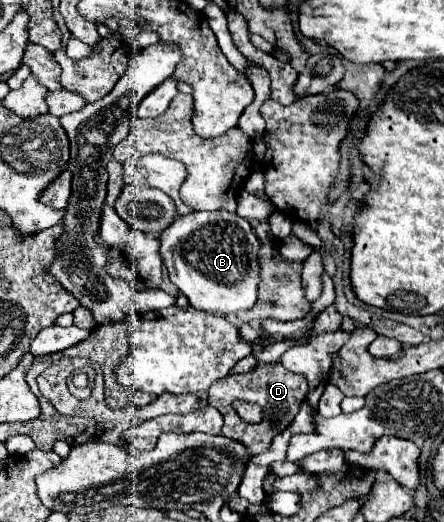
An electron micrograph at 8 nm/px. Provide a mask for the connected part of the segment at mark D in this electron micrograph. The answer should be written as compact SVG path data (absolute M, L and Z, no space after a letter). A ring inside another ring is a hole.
M258 364L248 374L226 376L214 382L208 390L208 404L214 406L222 414L224 418L222 434L226 438L234 438L236 442L244 444L246 450L250 450L250 454L260 454L268 450L272 438L280 434L282 430L286 430L286 426L294 420L306 392L308 392L308 384L306 384L306 378L302 378L300 374L286 370L282 364ZM232 398L244 398L248 402L258 402L264 408L264 420L260 424L246 424L232 408Z

